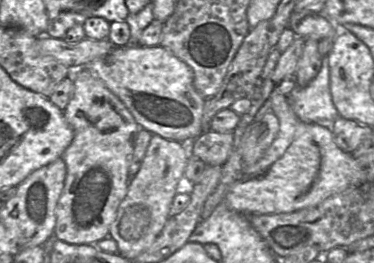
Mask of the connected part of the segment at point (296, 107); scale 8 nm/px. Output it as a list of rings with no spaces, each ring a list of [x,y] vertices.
[[[327,55],[322,57],[322,65],[317,76],[305,87],[296,86],[287,96],[287,101],[297,117],[305,123],[315,123],[332,131],[334,122],[340,117],[335,108],[329,78],[329,62]]]

